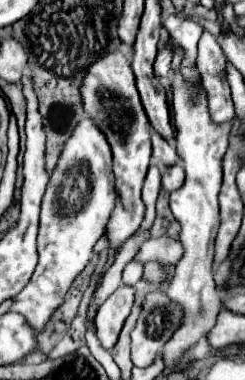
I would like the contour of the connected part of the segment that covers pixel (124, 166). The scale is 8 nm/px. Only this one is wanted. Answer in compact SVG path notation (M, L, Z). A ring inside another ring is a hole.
M120 50L112 52L110 56L104 56L94 66L88 68L86 80L82 84L82 100L88 116L94 122L98 122L98 128L102 128L102 132L106 134L114 156L118 200L106 228L106 234L110 238L110 260L106 264L106 270L108 270L114 262L114 248L124 240L128 240L138 230L144 218L146 206L142 202L141 191L152 156L152 126L140 102L140 94L136 90L136 78L130 68L130 60Z

